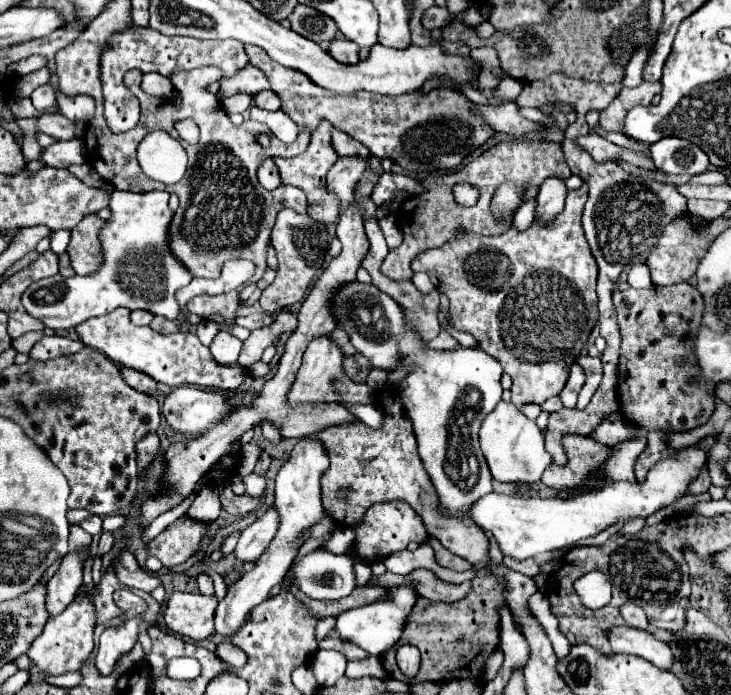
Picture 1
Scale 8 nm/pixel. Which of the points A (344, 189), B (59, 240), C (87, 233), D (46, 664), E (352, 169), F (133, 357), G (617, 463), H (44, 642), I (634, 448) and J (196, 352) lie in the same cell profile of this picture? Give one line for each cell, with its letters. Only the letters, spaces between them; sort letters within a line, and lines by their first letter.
A E
B
C
D H
F J
G I

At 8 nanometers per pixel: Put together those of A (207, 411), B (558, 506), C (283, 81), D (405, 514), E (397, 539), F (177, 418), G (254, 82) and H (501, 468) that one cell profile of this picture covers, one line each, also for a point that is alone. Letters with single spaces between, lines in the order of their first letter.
A F
B
C
D E
G
H

